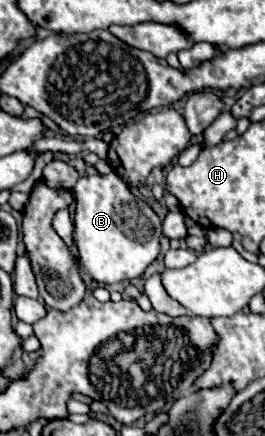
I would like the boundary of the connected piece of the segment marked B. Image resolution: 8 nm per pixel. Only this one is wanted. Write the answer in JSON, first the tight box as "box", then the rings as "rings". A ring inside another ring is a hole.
{"box":[71,172,161,284],"rings":[[[117,172],[105,176],[83,176],[71,190],[75,194],[75,216],[73,216],[73,240],[79,250],[83,268],[99,284],[117,284],[123,280],[139,278],[147,266],[159,254],[161,220],[143,202],[131,194],[129,186]]]}

